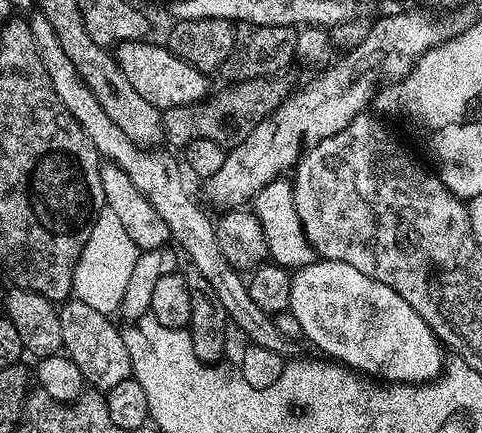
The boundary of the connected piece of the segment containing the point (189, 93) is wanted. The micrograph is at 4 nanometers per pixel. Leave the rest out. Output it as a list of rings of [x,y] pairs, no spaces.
[[[149,39],[124,41],[115,46],[115,56],[123,75],[127,75],[127,83],[131,83],[147,103],[162,111],[205,100],[210,92],[210,78],[191,67],[191,63],[183,63],[183,59],[176,57],[164,44],[152,45],[151,42]]]

